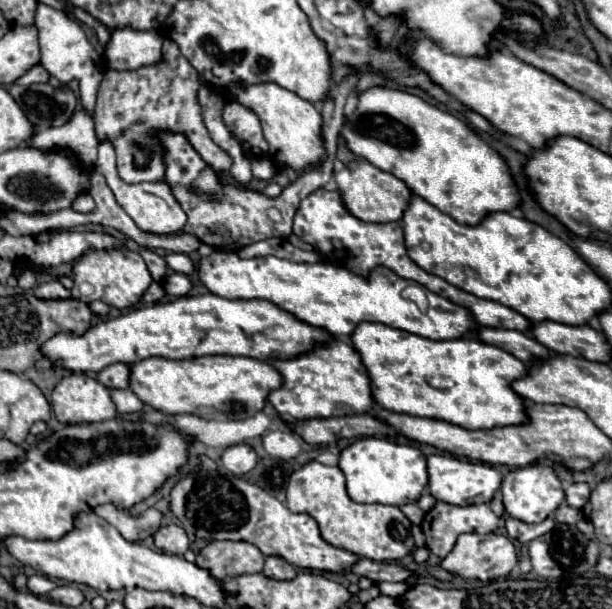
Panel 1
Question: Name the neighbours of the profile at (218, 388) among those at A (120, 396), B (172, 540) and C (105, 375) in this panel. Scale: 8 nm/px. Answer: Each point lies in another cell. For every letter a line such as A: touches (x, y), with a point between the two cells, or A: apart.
A: touches (137, 396)
B: apart
C: touches (128, 375)

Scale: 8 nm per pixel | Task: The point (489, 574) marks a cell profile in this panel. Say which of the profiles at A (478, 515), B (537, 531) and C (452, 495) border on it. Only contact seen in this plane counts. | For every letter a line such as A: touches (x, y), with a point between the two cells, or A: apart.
A: touches (466, 533)
B: touches (509, 537)
C: apart

